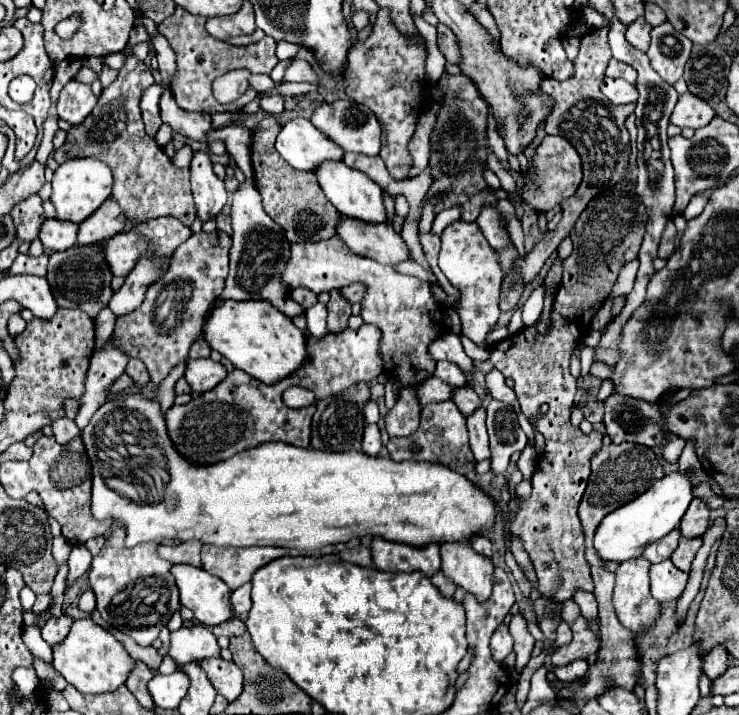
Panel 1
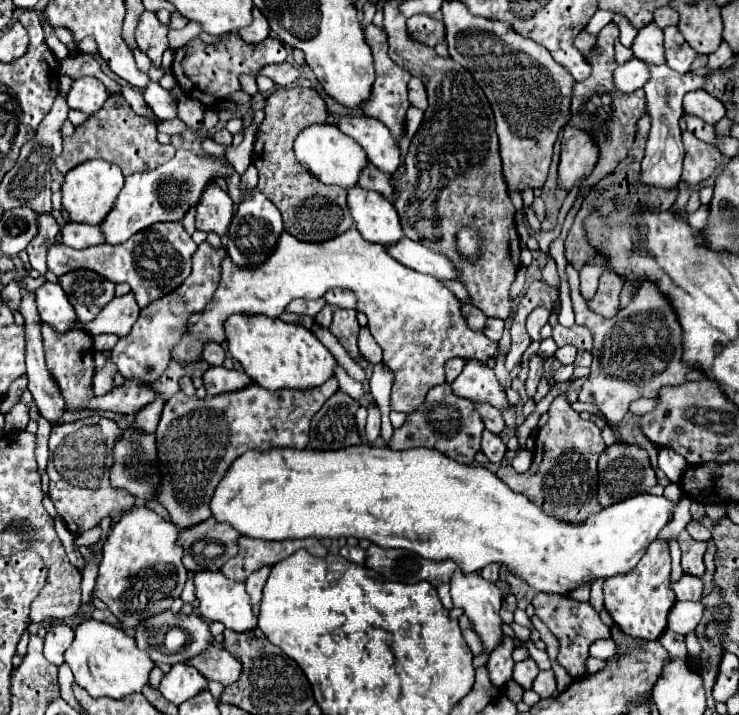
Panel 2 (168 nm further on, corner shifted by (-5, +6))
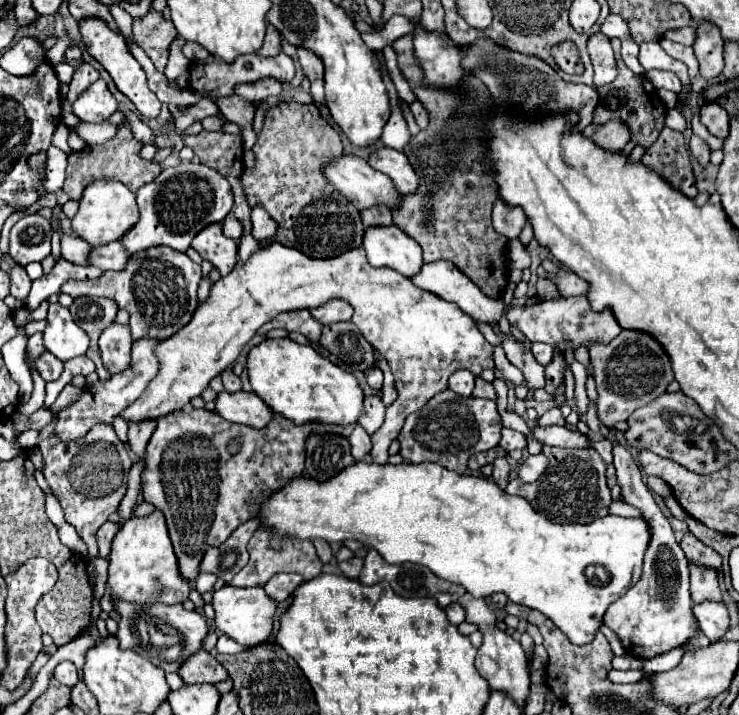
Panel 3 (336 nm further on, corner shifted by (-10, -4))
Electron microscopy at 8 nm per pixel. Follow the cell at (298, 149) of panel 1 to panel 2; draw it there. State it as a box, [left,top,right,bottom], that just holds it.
[294,124,366,188]

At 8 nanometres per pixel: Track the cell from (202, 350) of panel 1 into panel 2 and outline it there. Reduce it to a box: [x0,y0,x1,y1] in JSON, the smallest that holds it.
[202,342,224,366]

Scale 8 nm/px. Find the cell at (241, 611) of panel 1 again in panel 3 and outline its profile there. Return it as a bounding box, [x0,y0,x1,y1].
[265,574,301,602]

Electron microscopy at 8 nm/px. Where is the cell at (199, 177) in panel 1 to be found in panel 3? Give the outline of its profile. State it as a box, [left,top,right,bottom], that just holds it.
[191,224,237,276]

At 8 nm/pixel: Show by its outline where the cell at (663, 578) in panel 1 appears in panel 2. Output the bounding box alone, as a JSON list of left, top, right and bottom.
[670,574,702,600]

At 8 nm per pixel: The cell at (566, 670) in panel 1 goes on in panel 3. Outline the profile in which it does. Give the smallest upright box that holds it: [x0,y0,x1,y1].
[611,670,643,684]

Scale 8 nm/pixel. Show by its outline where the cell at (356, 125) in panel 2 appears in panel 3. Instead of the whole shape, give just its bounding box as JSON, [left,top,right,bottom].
[369,148,421,196]

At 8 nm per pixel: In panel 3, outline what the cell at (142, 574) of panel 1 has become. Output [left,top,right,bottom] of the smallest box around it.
[107,510,191,604]

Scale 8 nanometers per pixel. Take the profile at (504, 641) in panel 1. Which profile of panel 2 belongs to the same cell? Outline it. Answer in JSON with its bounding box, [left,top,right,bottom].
[488,634,514,686]

